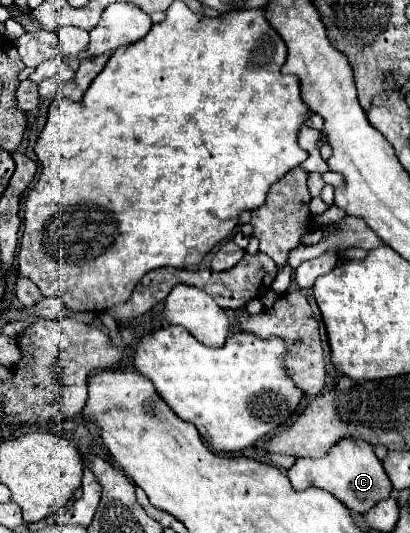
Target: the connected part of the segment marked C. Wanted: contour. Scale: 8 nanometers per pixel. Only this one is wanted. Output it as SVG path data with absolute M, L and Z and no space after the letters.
M342 440L328 452L328 456L318 460L298 458L296 464L288 470L288 478L294 490L300 492L310 486L322 488L358 514L368 512L378 500L388 498L392 494L392 484L382 468L382 462L376 458L372 446L364 440Z

